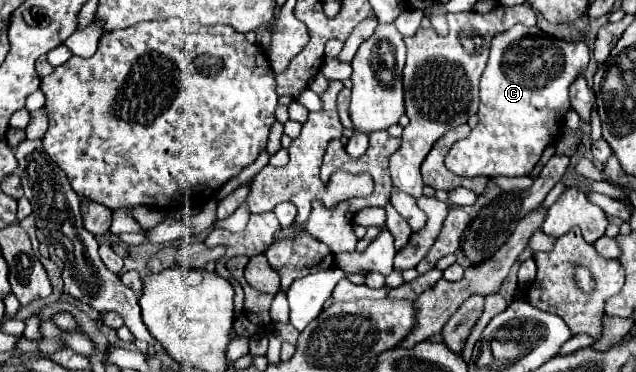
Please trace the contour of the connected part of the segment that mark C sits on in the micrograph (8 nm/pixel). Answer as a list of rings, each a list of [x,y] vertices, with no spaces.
[[[516,24],[506,32],[500,32],[492,38],[490,58],[480,78],[480,108],[478,108],[478,126],[470,136],[458,140],[448,156],[446,168],[458,176],[528,176],[548,144],[554,144],[562,132],[562,120],[570,110],[570,84],[576,76],[586,70],[590,62],[590,48],[584,40],[566,42],[554,36],[548,36],[538,26]]]

